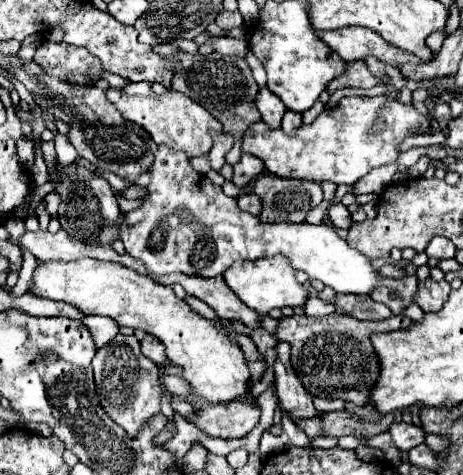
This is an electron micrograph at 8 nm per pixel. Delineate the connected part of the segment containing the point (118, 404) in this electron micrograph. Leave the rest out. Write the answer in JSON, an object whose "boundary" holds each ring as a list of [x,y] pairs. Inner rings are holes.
{"boundary":[[[121,334],[107,346],[99,348],[95,358],[93,358],[93,370],[95,370],[95,384],[97,384],[97,394],[99,400],[103,404],[103,408],[107,410],[107,414],[121,426],[127,430],[129,436],[135,436],[137,430],[141,428],[141,424],[145,424],[145,420],[149,416],[155,416],[157,412],[161,412],[159,402],[161,402],[161,382],[159,382],[159,368],[147,360],[141,350],[139,350],[139,340],[127,336],[127,342]]]}

